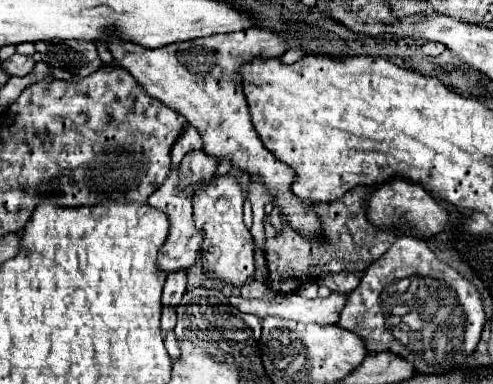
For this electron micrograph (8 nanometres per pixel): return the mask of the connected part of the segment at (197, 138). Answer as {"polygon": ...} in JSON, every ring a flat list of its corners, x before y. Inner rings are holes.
{"polygon":[[187,127,187,129,183,131,183,135,177,139,177,143,173,145,173,151,171,151,171,163,173,163,173,165,179,165,181,159,185,157,185,153,189,153,189,151,197,151,197,149,203,149,201,135,199,135,193,127]]}

